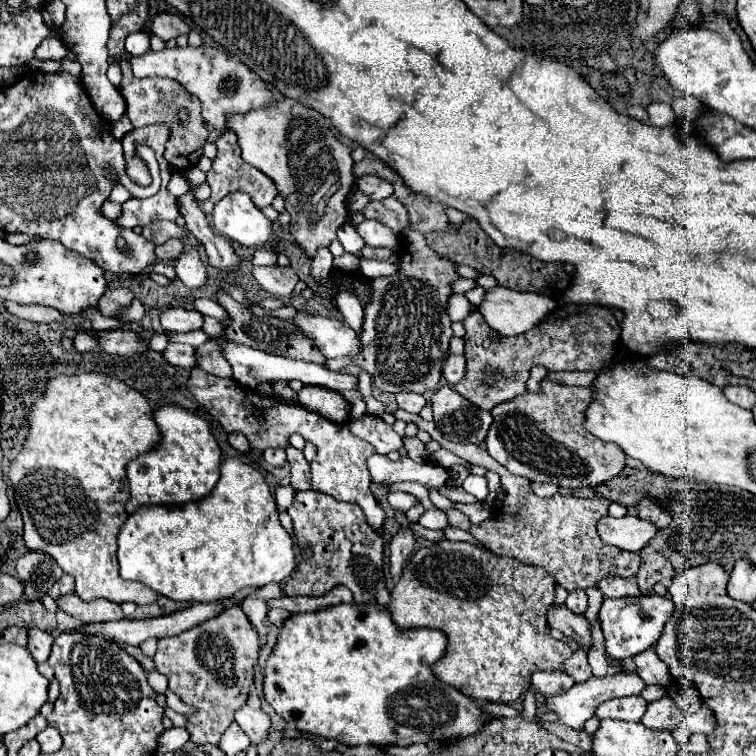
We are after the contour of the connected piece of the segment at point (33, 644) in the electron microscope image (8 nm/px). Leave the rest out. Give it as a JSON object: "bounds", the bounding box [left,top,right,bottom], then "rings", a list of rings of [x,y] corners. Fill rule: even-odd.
{"bounds":[26,628,54,662],"rings":[[[38,628],[28,630],[28,646],[26,648],[30,650],[30,654],[34,656],[36,662],[46,662],[48,660],[52,642],[54,642],[54,638],[48,632],[38,630]]]}

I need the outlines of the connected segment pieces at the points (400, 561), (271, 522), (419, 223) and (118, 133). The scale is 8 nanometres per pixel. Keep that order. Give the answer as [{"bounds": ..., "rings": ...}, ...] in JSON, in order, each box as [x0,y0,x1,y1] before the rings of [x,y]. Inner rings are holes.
[{"bounds":[390,514,414,578],"rings":[[[396,514],[396,520],[400,522],[400,530],[396,532],[396,536],[390,542],[390,574],[392,578],[398,578],[402,574],[404,562],[406,558],[412,554],[414,550],[414,534],[408,530],[408,518],[404,514]]]},{"bounds":[118,458,296,602],"rings":[[[238,458],[220,464],[220,480],[210,496],[182,506],[140,506],[128,516],[118,534],[118,562],[124,580],[138,580],[154,592],[180,602],[210,602],[234,596],[248,586],[284,582],[296,568],[296,554],[290,534],[280,526],[276,502],[264,476]]]},{"bounds":[324,158,458,394],"rings":[[[364,158],[354,164],[352,172],[376,174],[394,186],[394,196],[406,206],[410,214],[410,230],[402,234],[402,264],[396,276],[372,280],[372,300],[364,310],[364,328],[360,334],[360,356],[354,358],[328,358],[324,366],[328,370],[344,370],[346,366],[358,366],[372,374],[374,386],[384,392],[416,392],[426,394],[436,390],[442,364],[448,358],[448,342],[452,338],[450,320],[446,314],[446,300],[452,294],[450,282],[458,278],[454,264],[436,256],[424,240],[424,234],[432,228],[448,228],[450,220],[438,202],[412,192],[402,178],[378,158]]]},{"bounds":[114,114,134,140],"rings":[[[128,114],[124,116],[124,118],[120,118],[116,124],[114,124],[114,136],[118,138],[118,140],[122,140],[128,132],[132,132],[134,130],[134,126],[132,126],[132,122],[130,122],[130,118],[128,118]]]}]

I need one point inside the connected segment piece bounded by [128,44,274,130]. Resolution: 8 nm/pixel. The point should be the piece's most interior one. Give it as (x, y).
(198, 69)

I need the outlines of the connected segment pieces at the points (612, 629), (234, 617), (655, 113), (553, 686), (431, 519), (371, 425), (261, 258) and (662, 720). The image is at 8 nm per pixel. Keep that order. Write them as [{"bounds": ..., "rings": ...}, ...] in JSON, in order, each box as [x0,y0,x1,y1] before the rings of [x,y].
[{"bounds":[600,594,674,660],"rings":[[[646,594],[636,598],[624,598],[624,600],[604,600],[600,608],[600,624],[606,638],[608,656],[616,660],[626,660],[654,646],[662,634],[664,624],[672,616],[672,610],[674,610],[672,600],[658,594],[654,596]]]},{"bounds":[154,606,260,744],"rings":[[[240,606],[226,608],[220,616],[194,626],[180,636],[172,638],[160,638],[158,640],[158,650],[154,654],[156,670],[168,678],[170,690],[182,698],[182,702],[190,704],[196,708],[196,714],[190,718],[186,730],[190,732],[190,740],[194,744],[218,744],[224,730],[232,724],[236,708],[242,708],[248,700],[248,694],[254,684],[254,664],[258,662],[260,656],[260,642],[256,636],[256,630],[248,622],[246,614],[242,612]]]},{"bounds":[648,102,674,128],"rings":[[[652,102],[648,108],[648,124],[656,126],[656,128],[664,128],[664,126],[672,126],[674,124],[674,112],[670,104],[662,104],[662,102]]]},{"bounds":[532,670,574,698],"rings":[[[548,670],[548,672],[534,672],[532,676],[532,688],[540,692],[544,698],[552,696],[552,692],[562,692],[564,688],[572,688],[572,684],[574,680],[566,672]]]},{"bounds":[420,510,448,530],"rings":[[[430,510],[430,512],[424,512],[424,516],[420,518],[420,524],[430,530],[444,530],[448,526],[448,520],[446,520],[444,512]]]},{"bounds":[348,414,404,454],"rings":[[[364,414],[360,420],[348,422],[348,428],[352,430],[352,434],[360,436],[362,440],[368,440],[376,448],[378,454],[388,454],[388,452],[400,450],[404,446],[402,438],[392,430],[392,426],[386,424],[378,416]]]},{"bounds":[252,248,276,266],"rings":[[[266,248],[256,250],[252,262],[254,262],[254,266],[276,266],[276,252],[266,250]]]},{"bounds":[642,696,684,730],"rings":[[[662,696],[656,702],[648,704],[646,714],[642,716],[642,724],[654,730],[674,730],[678,726],[678,722],[682,720],[684,712],[682,708],[670,698],[670,696]]]}]

